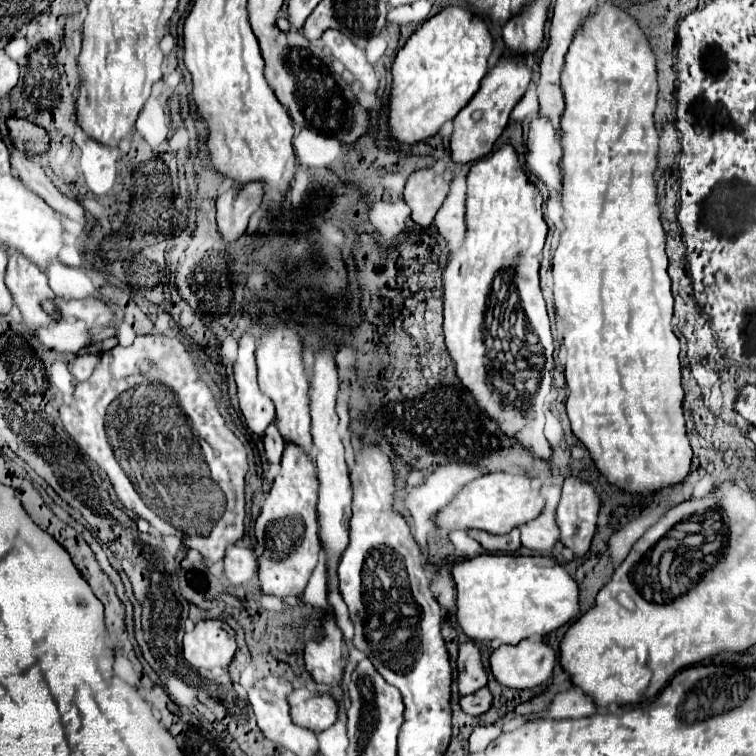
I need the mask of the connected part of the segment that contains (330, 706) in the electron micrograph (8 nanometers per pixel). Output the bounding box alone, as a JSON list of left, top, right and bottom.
[290,689,338,733]

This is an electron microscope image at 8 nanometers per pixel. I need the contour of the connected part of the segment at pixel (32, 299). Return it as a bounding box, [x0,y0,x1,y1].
[6,251,54,329]

